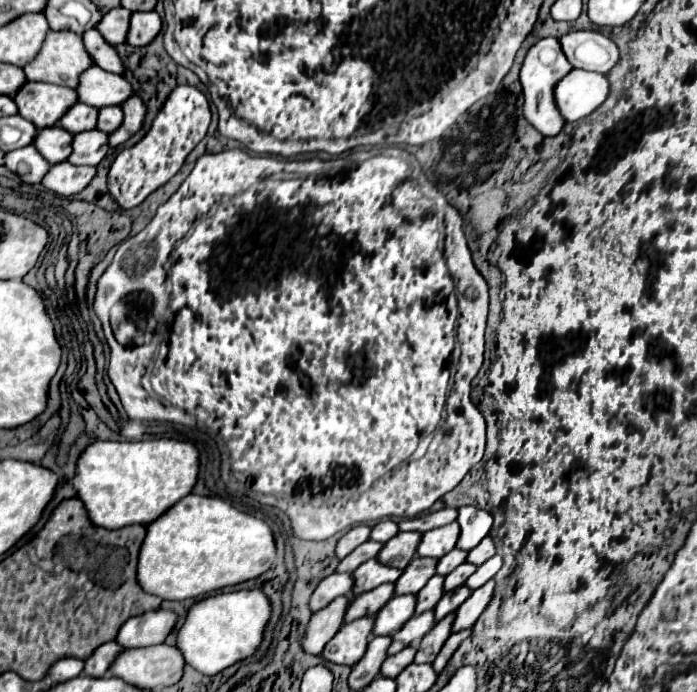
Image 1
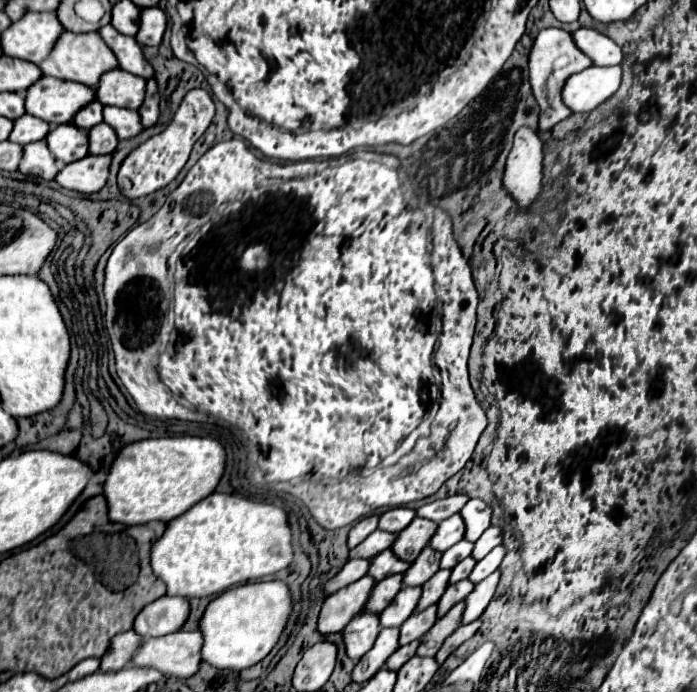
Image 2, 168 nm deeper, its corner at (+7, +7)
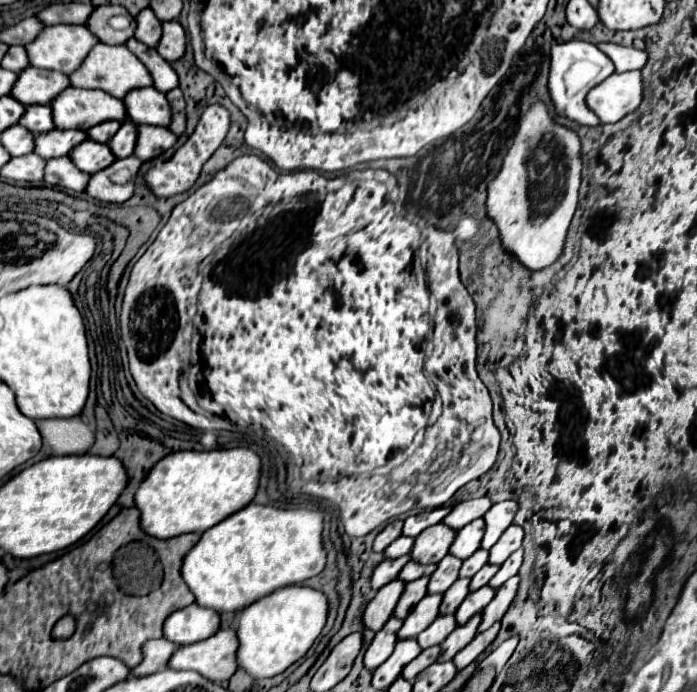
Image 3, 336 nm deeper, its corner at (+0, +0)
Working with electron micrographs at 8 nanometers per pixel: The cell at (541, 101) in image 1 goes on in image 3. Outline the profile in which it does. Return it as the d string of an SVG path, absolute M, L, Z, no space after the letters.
M571 40L571 42L553 46L551 72L549 72L549 94L555 104L555 112L561 116L567 116L579 124L585 124L585 126L599 126L601 120L587 108L585 96L591 88L595 88L599 82L603 82L613 72L615 72L613 62L601 50L597 50L597 46L591 42Z

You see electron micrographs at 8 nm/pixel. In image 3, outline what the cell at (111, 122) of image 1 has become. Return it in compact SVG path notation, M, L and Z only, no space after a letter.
M141 126L141 138L137 138L137 150L135 156L141 158L143 162L149 162L177 142L177 136L169 128L159 128L159 126Z

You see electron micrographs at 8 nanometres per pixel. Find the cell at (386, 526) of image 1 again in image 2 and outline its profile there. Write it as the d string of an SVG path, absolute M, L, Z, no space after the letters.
M396 507L396 509L388 509L380 515L380 521L378 521L378 527L382 531L388 531L388 533L398 533L402 531L412 519L416 517L416 513L412 509L406 509L406 507Z

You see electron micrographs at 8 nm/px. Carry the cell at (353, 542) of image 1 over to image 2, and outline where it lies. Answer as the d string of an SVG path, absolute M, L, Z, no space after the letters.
M370 515L360 519L356 525L352 525L350 533L348 533L348 547L354 549L358 543L362 543L372 531L376 531L378 527L378 515Z

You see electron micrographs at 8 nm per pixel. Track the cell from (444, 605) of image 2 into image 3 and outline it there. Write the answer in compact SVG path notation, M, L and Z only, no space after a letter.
M483 586L481 590L471 592L469 598L465 598L465 602L461 604L461 610L457 610L457 614L455 614L457 624L465 624L471 616L483 612L485 606L487 606L493 598L495 598L495 588L491 588L491 586Z

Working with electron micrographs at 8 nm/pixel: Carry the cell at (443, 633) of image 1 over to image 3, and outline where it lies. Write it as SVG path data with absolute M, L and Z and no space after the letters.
M481 614L473 616L465 626L459 626L459 628L441 644L441 658L439 658L439 662L453 660L455 654L457 654L459 650L463 650L463 648L475 638L477 628L479 628L479 624L481 624L481 618L483 618Z

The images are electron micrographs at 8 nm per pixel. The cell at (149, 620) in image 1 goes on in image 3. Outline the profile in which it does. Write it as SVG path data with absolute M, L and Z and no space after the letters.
M191 604L187 608L173 612L165 620L163 630L171 642L177 642L177 646L187 646L217 634L219 626L221 626L219 612Z

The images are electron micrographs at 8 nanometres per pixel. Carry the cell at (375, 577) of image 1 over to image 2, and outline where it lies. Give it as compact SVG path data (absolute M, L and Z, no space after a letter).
M386 549L386 551L380 551L376 557L372 557L368 575L372 575L374 581L382 581L384 577L390 577L392 573L404 573L408 567L410 563L396 559L396 555L390 549Z

